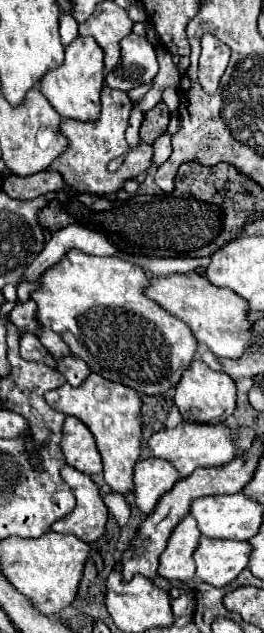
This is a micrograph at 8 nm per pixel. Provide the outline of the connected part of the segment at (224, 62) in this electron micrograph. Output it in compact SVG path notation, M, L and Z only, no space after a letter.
M212 34L202 36L202 66L200 66L200 84L206 92L214 92L220 84L220 78L228 66L230 48L214 38Z

